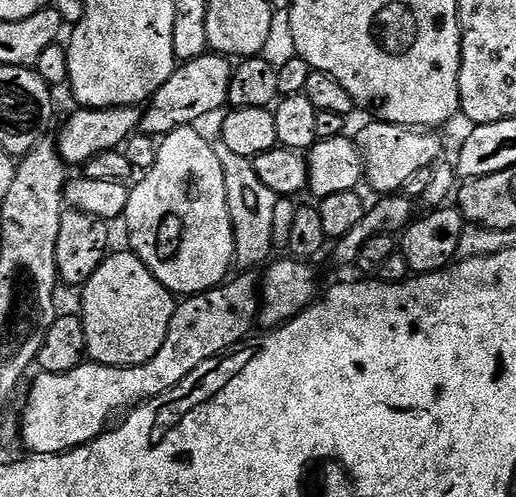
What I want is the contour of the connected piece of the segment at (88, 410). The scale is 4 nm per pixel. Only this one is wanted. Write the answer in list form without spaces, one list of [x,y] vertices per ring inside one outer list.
[[[248,270],[241,273],[241,276],[233,275],[208,292],[183,297],[172,315],[166,342],[162,342],[162,350],[158,350],[158,354],[145,364],[135,364],[133,368],[111,368],[105,364],[85,362],[62,374],[40,372],[28,392],[24,413],[18,416],[18,440],[21,445],[24,443],[24,448],[28,451],[25,453],[32,456],[61,456],[63,452],[70,452],[81,444],[89,444],[97,436],[104,435],[109,427],[108,419],[115,412],[123,413],[154,399],[155,396],[169,392],[174,386],[178,386],[178,382],[182,382],[182,378],[186,378],[198,366],[202,366],[202,362],[237,347],[247,337],[244,335],[251,330],[252,323],[257,323],[260,310],[257,277],[255,280],[252,277],[253,273]]]

